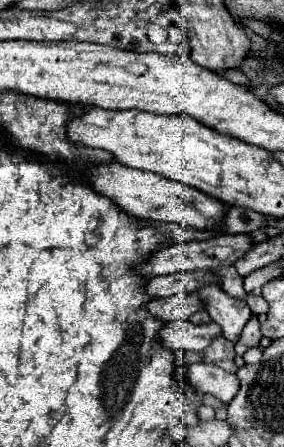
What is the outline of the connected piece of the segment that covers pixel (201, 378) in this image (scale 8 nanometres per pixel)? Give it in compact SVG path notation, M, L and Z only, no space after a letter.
M208 363L190 365L186 371L186 377L194 389L198 389L202 393L210 393L216 399L220 399L222 403L230 403L240 389L236 375L224 371L216 365L208 365Z

